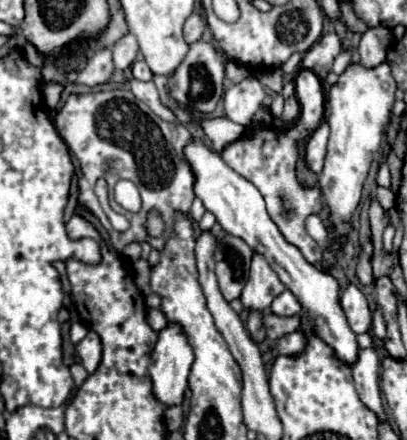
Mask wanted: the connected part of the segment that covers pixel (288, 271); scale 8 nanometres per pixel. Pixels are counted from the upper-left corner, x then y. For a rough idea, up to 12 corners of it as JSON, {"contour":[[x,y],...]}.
{"contour":[[199,137],[185,145],[193,191],[229,235],[265,255],[353,365],[359,349],[331,273],[307,263],[265,201]]}

